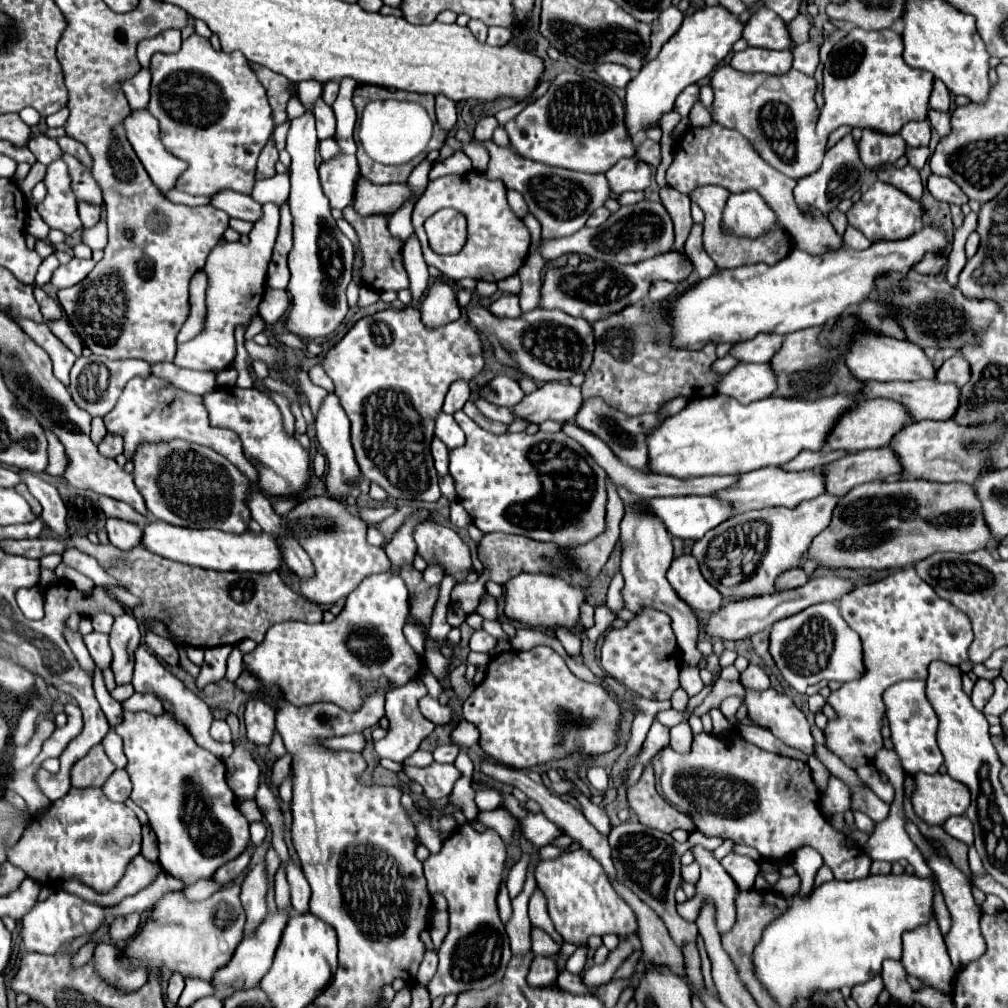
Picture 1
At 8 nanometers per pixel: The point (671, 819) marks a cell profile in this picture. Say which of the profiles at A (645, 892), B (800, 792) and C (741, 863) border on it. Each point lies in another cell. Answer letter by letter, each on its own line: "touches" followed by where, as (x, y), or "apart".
A: touches (647, 825)
B: touches (667, 801)
C: apart

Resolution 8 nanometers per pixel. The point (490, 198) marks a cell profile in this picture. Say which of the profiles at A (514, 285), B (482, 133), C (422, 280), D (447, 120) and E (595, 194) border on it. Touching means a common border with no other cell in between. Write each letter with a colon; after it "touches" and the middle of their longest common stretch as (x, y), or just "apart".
A: touches (507, 276)
B: apart
C: touches (421, 249)
D: apart
E: touches (495, 179)

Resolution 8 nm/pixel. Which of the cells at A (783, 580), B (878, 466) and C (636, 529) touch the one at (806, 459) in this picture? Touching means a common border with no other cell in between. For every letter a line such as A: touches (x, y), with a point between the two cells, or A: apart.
A: apart
B: touches (835, 460)
C: apart

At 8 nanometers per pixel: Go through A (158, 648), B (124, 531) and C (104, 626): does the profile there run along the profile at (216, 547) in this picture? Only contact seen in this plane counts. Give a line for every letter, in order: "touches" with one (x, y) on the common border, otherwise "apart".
A: apart
B: touches (142, 535)
C: apart

